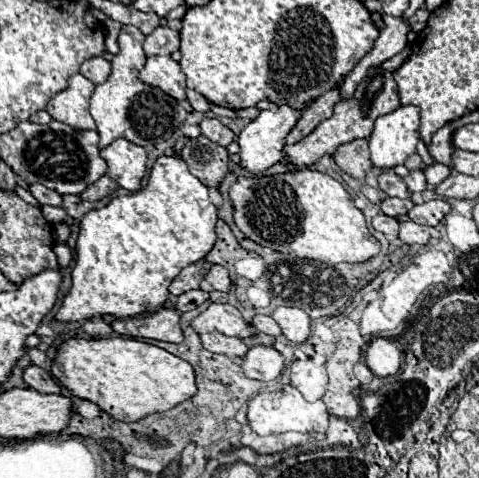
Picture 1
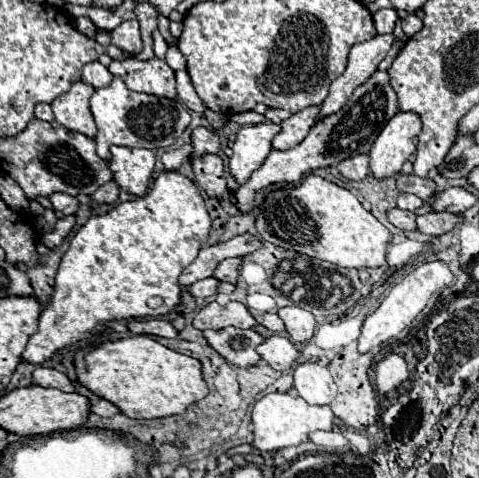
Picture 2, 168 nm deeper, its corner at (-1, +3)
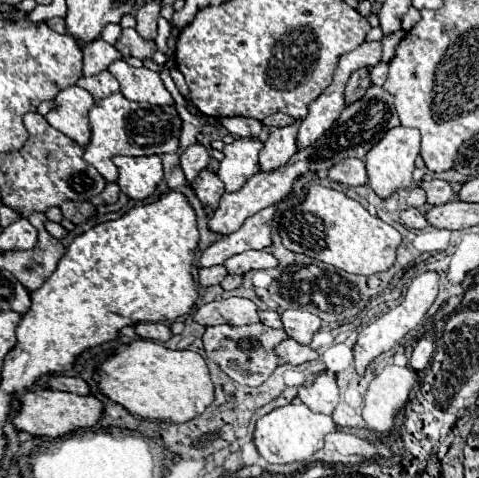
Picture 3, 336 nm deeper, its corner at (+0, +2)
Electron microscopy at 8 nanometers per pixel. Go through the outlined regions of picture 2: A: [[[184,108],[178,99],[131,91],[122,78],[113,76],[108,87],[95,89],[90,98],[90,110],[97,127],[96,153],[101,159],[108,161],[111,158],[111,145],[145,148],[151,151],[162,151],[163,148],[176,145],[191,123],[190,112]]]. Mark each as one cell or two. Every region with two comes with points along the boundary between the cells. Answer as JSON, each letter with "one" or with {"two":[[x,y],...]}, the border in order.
{"A":"one"}

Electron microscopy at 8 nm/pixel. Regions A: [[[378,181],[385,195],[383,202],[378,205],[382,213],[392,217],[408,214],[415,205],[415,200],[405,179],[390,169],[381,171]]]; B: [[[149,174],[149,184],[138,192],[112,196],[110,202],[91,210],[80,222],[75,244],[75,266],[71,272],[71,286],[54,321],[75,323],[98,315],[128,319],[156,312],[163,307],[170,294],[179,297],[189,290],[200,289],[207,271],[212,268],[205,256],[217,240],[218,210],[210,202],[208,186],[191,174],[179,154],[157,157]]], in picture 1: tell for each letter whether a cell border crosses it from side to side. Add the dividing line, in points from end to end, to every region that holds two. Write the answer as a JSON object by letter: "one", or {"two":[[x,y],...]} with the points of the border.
{"A":{"two":[[385,196],[399,197],[412,198]]},"B":{"two":[[203,259],[189,263],[170,282],[168,286],[170,293]]}}

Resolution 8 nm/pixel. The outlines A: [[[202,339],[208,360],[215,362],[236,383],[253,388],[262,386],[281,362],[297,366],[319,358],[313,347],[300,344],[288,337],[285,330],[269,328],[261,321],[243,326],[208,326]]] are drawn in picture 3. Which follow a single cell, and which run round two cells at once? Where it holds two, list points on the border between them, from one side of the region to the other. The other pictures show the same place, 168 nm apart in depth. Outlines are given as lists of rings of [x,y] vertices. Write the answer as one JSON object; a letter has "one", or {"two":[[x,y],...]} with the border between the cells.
{"A":{"two":[[287,336],[274,349],[274,352],[281,361]]}}

